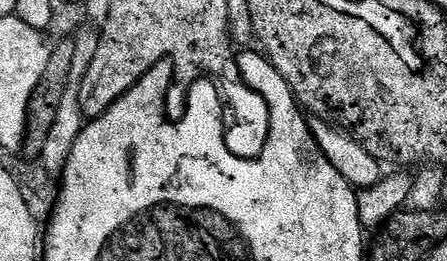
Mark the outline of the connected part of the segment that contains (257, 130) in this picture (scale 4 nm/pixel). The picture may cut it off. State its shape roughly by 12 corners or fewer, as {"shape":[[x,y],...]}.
{"shape":[[205,73],[219,138],[240,163],[263,161],[273,107],[243,73]]}

